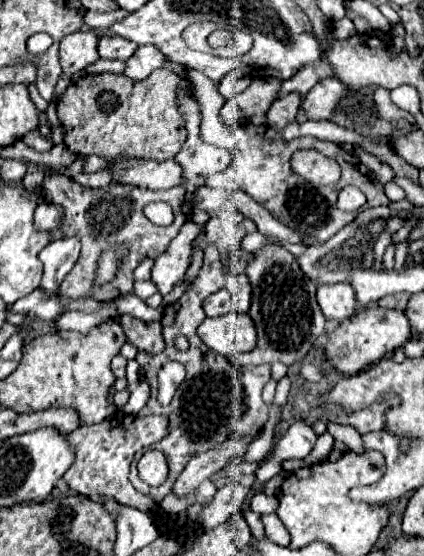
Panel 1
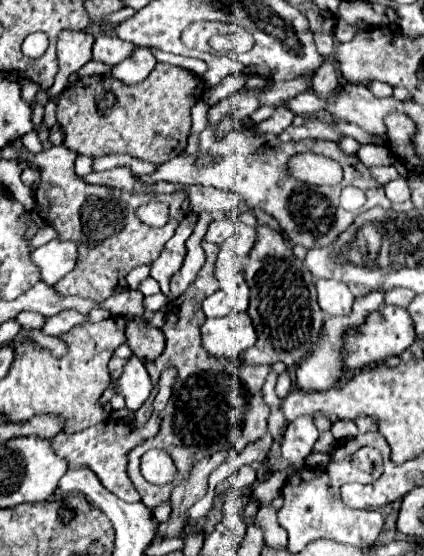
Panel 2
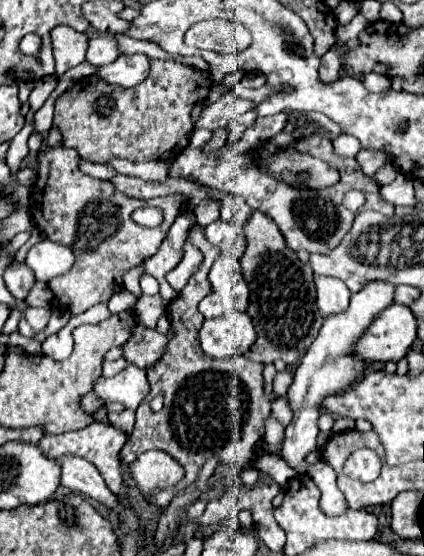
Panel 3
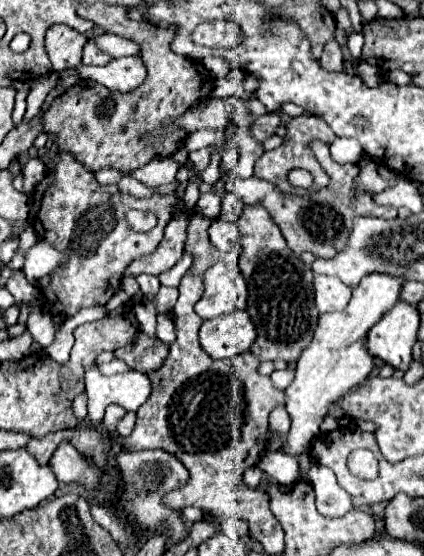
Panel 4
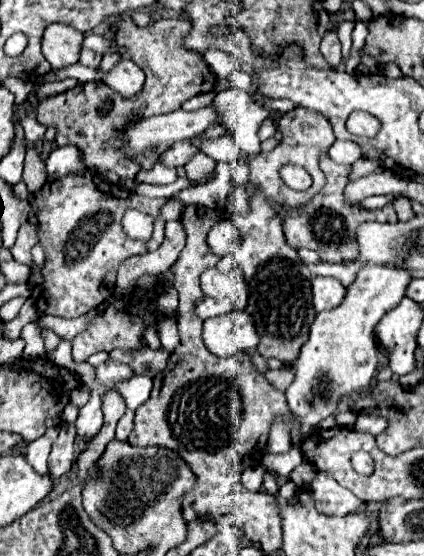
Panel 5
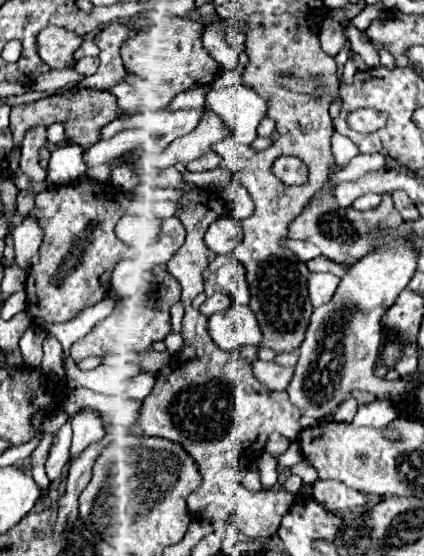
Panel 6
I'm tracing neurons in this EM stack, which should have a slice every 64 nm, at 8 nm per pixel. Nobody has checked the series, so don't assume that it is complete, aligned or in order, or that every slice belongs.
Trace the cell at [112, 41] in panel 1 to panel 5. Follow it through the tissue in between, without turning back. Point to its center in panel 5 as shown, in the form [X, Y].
[88, 58]

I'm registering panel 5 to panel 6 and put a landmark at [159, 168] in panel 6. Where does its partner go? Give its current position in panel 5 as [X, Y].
[162, 172]

